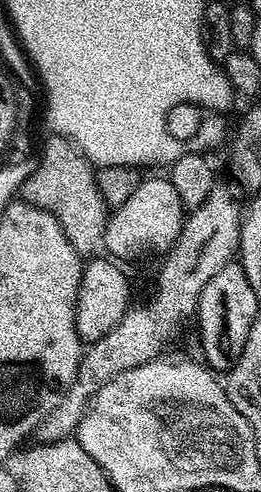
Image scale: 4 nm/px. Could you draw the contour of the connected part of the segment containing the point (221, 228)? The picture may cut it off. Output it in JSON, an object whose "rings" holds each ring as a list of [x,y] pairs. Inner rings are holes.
{"rings":[[[218,182],[211,189],[203,205],[190,210],[184,218],[182,231],[161,260],[161,272],[157,275],[157,291],[149,295],[149,300],[142,307],[134,306],[99,341],[84,348],[81,364],[77,370],[71,389],[55,405],[55,409],[45,418],[35,432],[38,443],[54,443],[60,439],[70,438],[76,432],[81,418],[93,400],[93,394],[111,377],[135,365],[147,365],[158,358],[161,351],[181,331],[185,322],[194,318],[197,302],[203,293],[203,285],[223,269],[223,265],[234,262],[241,246],[241,224],[243,222],[243,203],[237,200],[238,192],[227,184]]]}

